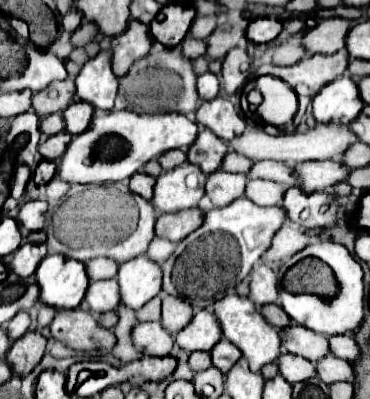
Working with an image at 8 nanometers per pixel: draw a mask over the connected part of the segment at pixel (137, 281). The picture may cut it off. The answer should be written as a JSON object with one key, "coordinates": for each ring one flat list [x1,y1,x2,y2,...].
{"coordinates":[[148,256,132,258,120,264,118,284,120,284,122,302,128,308,138,310,146,302,150,302,158,292,162,292,160,290,160,266,152,262]]}

